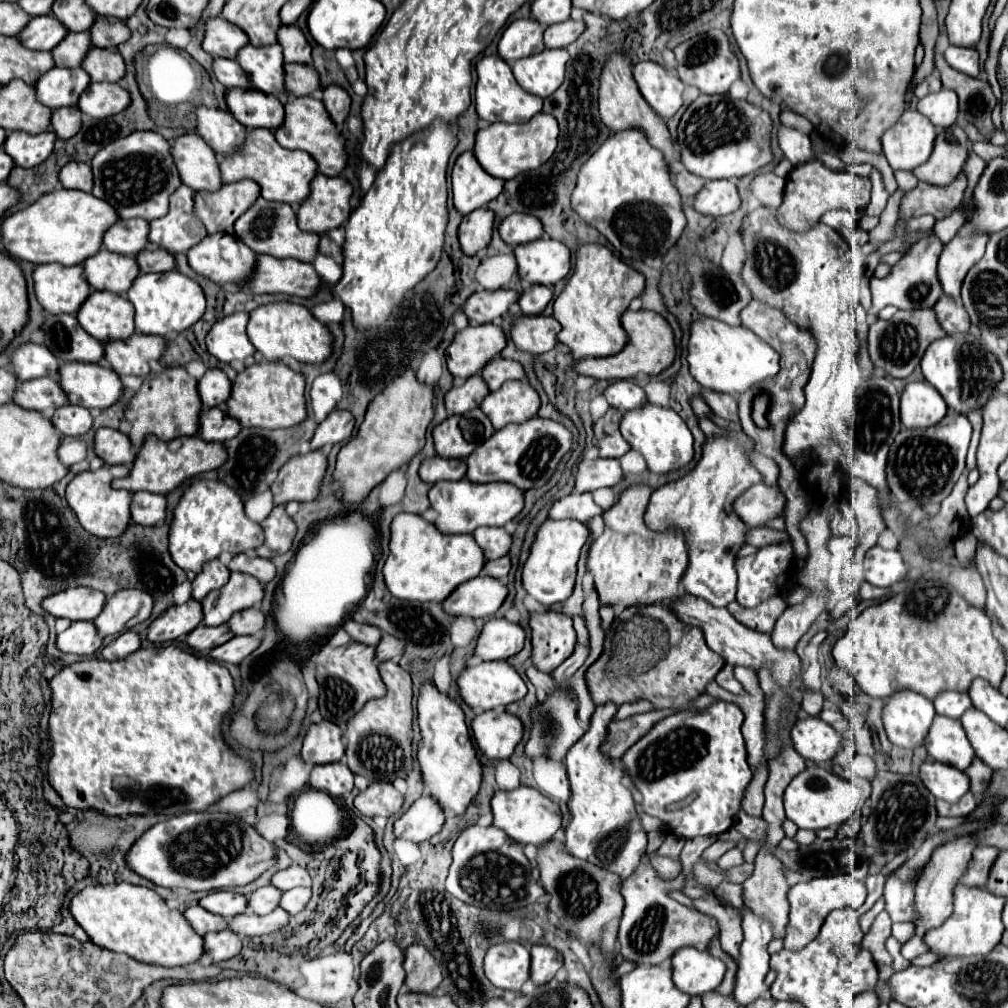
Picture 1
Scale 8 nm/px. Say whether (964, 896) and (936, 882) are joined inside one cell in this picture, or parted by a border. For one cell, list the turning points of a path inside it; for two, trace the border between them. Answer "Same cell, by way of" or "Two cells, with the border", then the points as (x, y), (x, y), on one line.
Two cells, with the border (928, 950), (928, 945), (924, 942), (925, 933), (940, 927), (949, 919), (954, 909), (954, 890), (959, 883)

